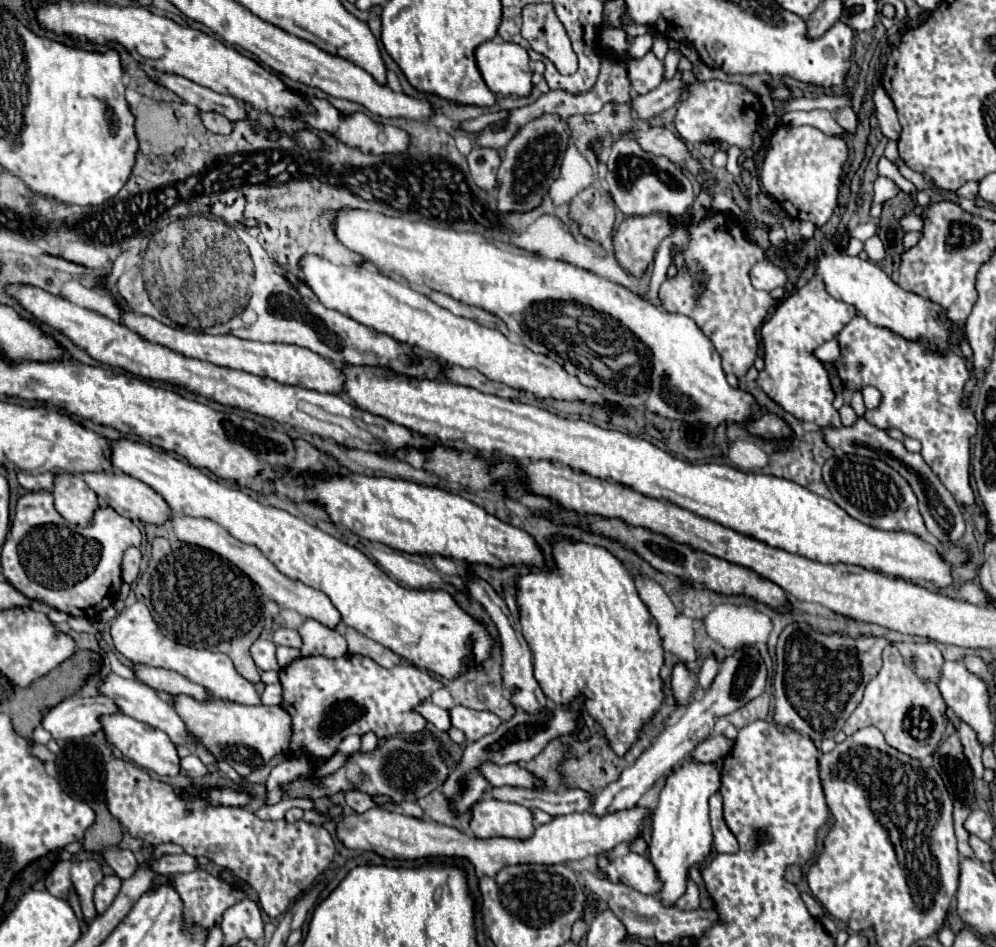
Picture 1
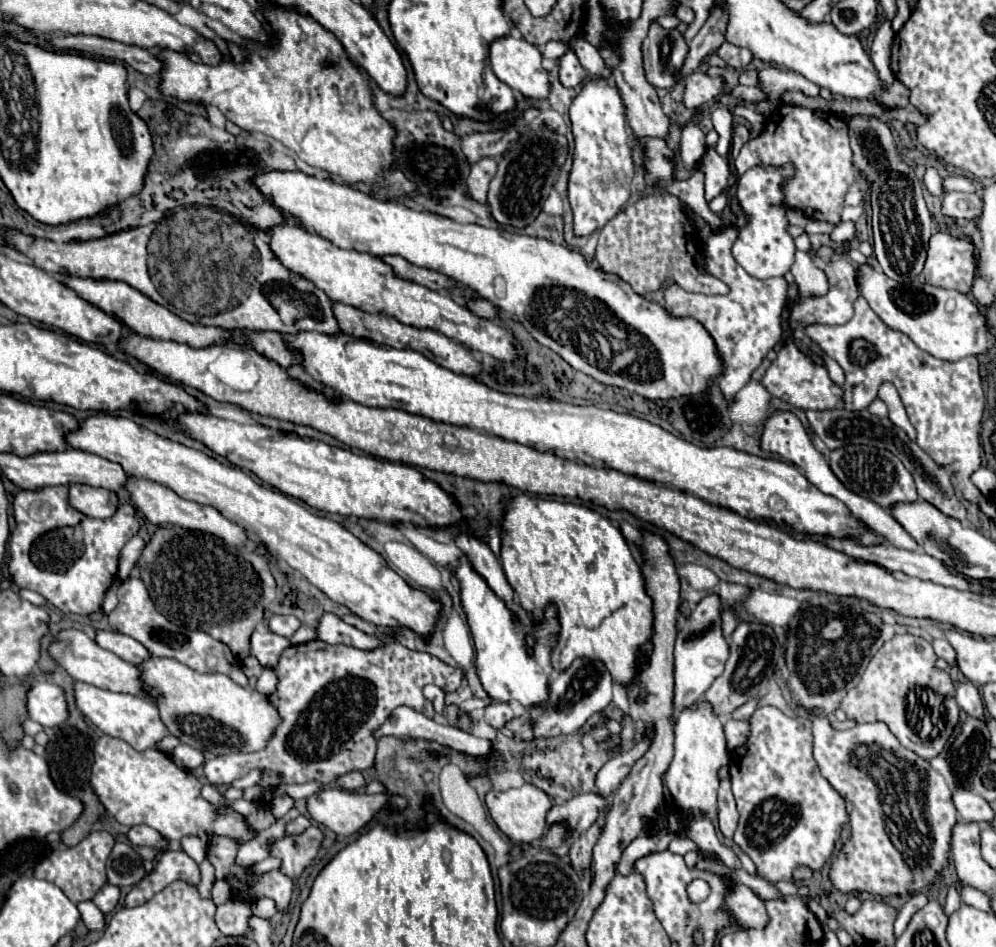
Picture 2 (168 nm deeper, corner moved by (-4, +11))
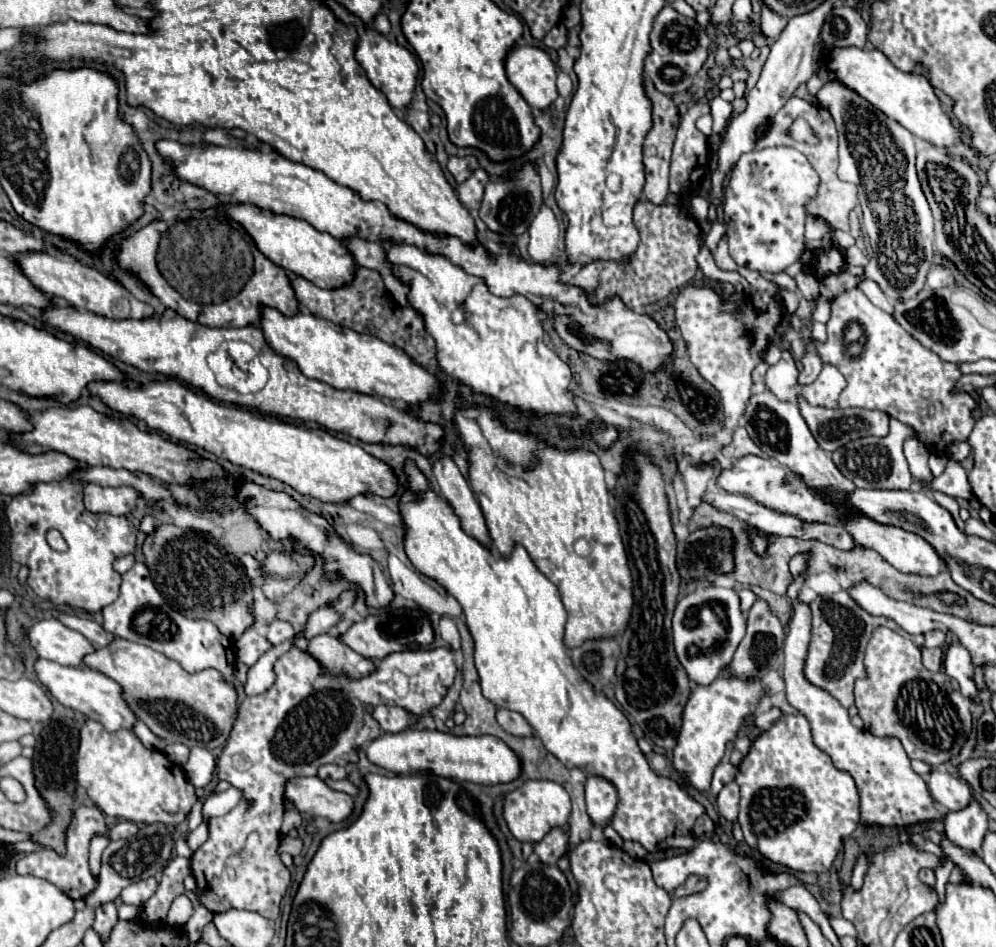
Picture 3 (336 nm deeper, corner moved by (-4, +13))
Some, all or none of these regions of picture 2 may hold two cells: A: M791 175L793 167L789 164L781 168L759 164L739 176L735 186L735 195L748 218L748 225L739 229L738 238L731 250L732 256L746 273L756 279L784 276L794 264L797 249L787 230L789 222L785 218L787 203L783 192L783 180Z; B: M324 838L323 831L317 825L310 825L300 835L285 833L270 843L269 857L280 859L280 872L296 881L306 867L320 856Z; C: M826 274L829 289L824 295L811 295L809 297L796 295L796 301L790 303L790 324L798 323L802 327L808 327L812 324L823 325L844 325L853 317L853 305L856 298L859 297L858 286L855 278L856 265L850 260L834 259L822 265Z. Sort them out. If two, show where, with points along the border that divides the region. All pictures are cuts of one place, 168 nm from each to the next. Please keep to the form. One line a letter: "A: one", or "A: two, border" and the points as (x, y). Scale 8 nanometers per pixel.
A: one
B: one
C: one

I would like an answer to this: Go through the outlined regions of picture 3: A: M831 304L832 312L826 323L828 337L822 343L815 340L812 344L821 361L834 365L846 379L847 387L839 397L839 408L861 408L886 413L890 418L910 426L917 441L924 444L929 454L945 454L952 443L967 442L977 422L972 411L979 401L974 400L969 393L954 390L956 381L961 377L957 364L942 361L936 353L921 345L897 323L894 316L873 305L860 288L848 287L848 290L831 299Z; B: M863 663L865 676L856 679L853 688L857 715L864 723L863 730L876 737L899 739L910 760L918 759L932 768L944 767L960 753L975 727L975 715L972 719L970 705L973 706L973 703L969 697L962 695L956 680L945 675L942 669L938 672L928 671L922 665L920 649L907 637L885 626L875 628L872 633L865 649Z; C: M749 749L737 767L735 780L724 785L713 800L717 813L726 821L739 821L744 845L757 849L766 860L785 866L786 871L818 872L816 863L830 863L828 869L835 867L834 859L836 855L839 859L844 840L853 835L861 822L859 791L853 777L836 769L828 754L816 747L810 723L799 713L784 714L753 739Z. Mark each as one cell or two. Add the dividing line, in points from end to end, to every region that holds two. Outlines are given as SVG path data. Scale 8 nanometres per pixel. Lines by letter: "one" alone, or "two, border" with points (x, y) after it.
A: one
B: one
C: two, border (735, 779), (740, 795), (737, 819)

